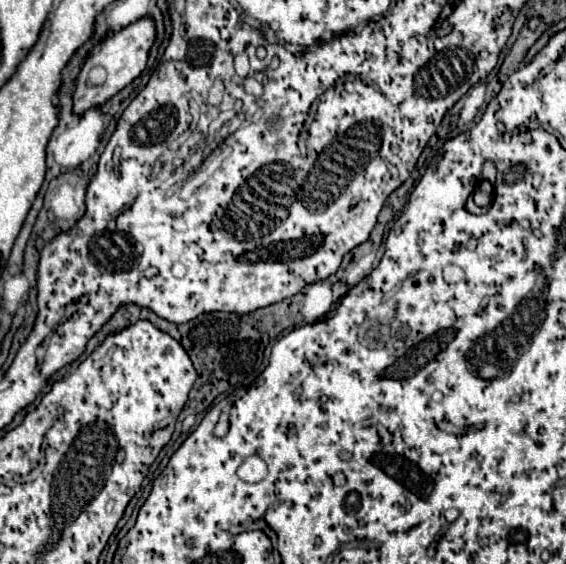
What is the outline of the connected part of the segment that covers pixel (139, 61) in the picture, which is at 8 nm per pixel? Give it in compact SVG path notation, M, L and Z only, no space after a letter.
M151 16L139 18L137 22L115 32L113 36L109 36L101 44L99 54L89 56L89 60L83 64L83 68L79 72L77 90L73 94L73 110L77 114L85 114L89 108L105 104L111 96L115 96L127 84L131 84L147 68L149 50L151 50L155 38L157 38L157 28L155 28L155 20Z

